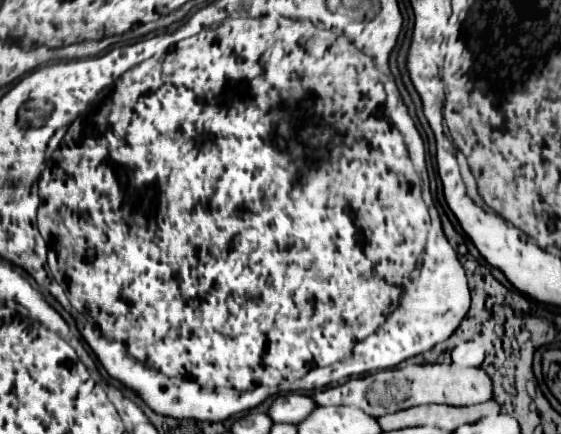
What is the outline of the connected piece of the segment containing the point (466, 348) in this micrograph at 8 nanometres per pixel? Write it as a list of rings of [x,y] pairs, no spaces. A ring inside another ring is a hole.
[[[460,343],[452,349],[452,363],[464,365],[464,367],[480,367],[484,359],[484,347],[480,343]]]

